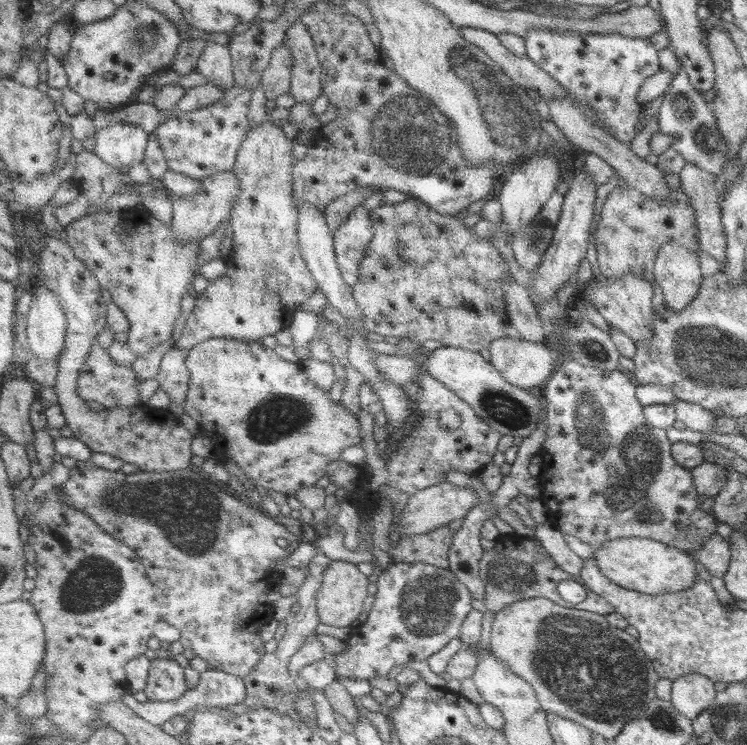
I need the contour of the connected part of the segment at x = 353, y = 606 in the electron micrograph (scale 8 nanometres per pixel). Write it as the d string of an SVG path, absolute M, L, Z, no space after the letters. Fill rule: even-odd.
M334 561L325 574L322 590L319 592L319 613L321 622L330 626L353 628L364 612L368 598L370 578L352 562Z

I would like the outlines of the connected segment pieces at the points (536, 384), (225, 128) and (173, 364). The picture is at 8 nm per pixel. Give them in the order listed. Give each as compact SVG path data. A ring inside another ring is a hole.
M499 338L489 346L491 363L509 383L524 390L540 391L543 389L552 370L556 367L556 360L547 342L533 343L522 338Z
M235 86L227 91L227 96L219 103L179 113L178 117L164 122L156 135L170 168L202 180L218 173L234 171L251 129L248 112L254 100L252 93L253 90Z
M176 346L168 349L156 377L160 388L168 392L176 404L186 403L191 389L191 367L188 366L187 358L188 351L185 349Z

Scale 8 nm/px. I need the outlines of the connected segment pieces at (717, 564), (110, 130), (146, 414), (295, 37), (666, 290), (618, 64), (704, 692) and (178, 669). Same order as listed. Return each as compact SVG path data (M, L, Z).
M717 533L713 534L701 549L694 554L694 560L697 560L711 576L724 578L730 563L729 542L723 539Z
M121 122L98 131L97 137L96 154L108 165L119 168L124 178L132 166L146 160L150 132L143 126Z
M56 231L47 232L47 241L45 251L41 253L40 265L36 268L38 277L42 281L49 284L66 311L69 327L67 334L66 351L62 353L60 358L60 376L58 384L55 386L59 404L63 408L63 413L67 419L67 425L73 431L75 436L82 440L94 453L105 453L108 455L122 458L124 462L136 465L140 471L148 472L170 472L188 470L193 468L192 460L194 460L194 452L192 452L192 444L194 444L194 434L184 428L181 418L173 414L168 409L159 409L151 404L143 403L135 407L116 407L109 409L108 412L94 412L86 400L79 393L79 376L82 374L83 368L87 365L87 358L91 356L92 349L97 343L96 338L102 334L107 324L110 324L111 302L106 301L102 289L103 285L100 279L89 269L87 262L75 253L72 245L65 241Z
M298 20L292 26L284 44L290 47L295 56L291 94L297 103L312 104L316 98L325 94L322 80L323 64L319 57L317 41L314 40L308 25Z
M672 243L658 249L652 279L662 287L667 307L677 313L692 302L703 281L693 250Z
M532 29L524 33L527 57L535 62L544 72L550 74L564 90L572 93L573 97L591 110L594 124L604 126L608 134L630 147L632 139L637 134L635 129L640 114L641 104L637 101L638 92L646 78L658 73L660 65L658 50L647 38L625 37L618 33L578 34L572 31L549 31L548 29Z
M701 674L675 678L672 681L671 691L672 706L691 721L703 710L711 707L717 696L714 683Z
M174 658L151 660L148 685L144 690L152 701L171 702L183 698L190 690L186 668Z

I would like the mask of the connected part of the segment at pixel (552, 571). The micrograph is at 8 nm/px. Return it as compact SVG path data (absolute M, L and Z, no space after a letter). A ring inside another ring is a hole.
M515 533L500 535L492 550L483 550L479 563L479 577L485 584L485 606L493 613L502 610L506 605L530 598L547 598L563 607L574 606L576 609L595 612L604 615L615 612L613 606L601 596L585 587L587 597L578 604L571 604L562 599L556 586L562 580L574 579L566 571L560 569L546 554L540 554L538 548L531 545L526 537Z

